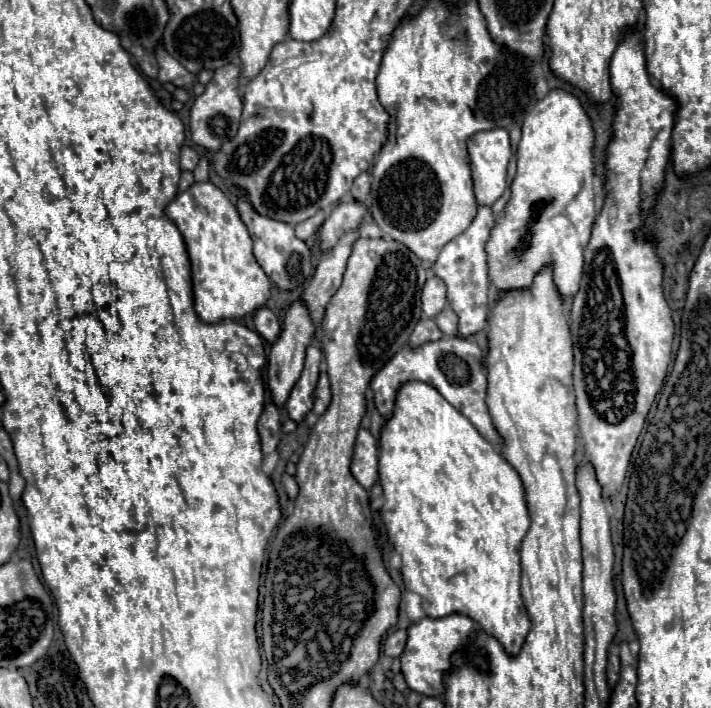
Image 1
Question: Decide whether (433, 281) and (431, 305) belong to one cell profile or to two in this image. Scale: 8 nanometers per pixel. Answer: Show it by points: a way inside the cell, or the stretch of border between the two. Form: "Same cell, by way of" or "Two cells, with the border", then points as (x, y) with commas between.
Same cell, by way of (430, 299)

